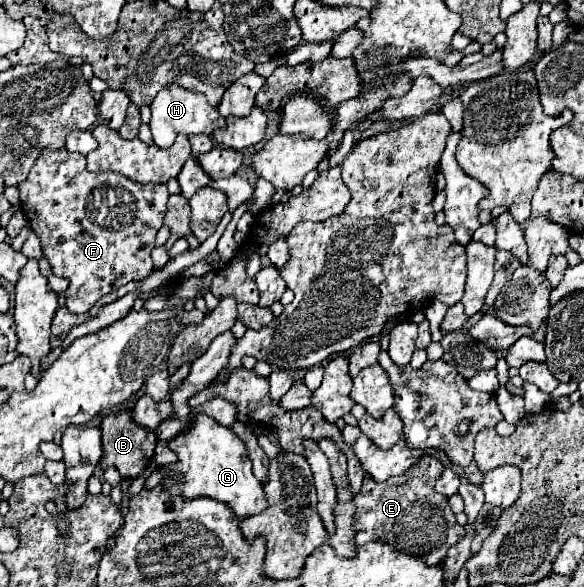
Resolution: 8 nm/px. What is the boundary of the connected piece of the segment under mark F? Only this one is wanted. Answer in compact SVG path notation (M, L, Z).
M45 149L35 161L29 177L19 185L19 193L25 217L39 235L43 255L49 259L53 273L69 281L67 309L71 313L87 313L103 295L129 281L141 281L153 271L151 251L155 247L155 235L161 229L165 217L165 205L169 197L167 185L139 185L113 171L91 173L87 171L85 157L81 153Z

